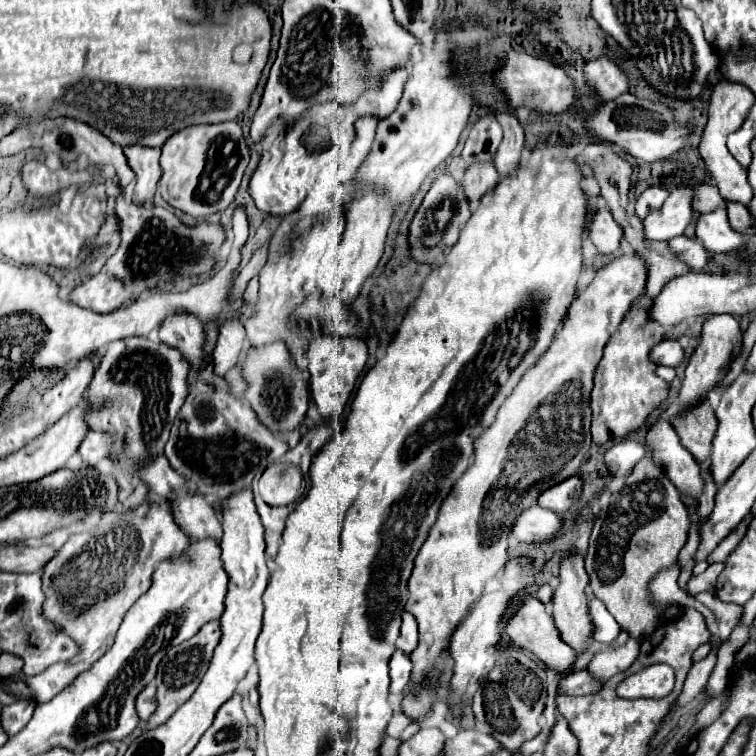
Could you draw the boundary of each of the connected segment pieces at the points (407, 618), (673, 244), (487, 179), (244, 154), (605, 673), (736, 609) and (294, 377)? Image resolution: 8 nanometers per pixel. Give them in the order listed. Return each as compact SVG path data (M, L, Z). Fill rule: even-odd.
M408 612L402 614L402 628L400 628L400 638L396 646L404 650L404 654L412 654L412 650L416 650L418 646L418 626L416 626L414 616Z
M676 236L668 240L668 248L680 262L684 262L692 270L704 270L704 266L708 264L708 252L698 238Z
M492 162L486 164L474 164L466 170L462 188L464 188L464 196L468 198L468 202L480 202L480 198L488 192L496 188L496 182L500 180L496 168Z
M238 122L190 126L176 132L162 148L160 194L170 206L182 210L184 214L194 218L210 218L234 202L248 160L250 152Z
M628 638L628 642L624 646L618 648L606 648L602 652L598 652L592 662L588 664L588 672L592 678L596 678L598 682L606 682L608 678L612 678L614 674L624 672L638 656L638 648L640 642L636 638Z
M702 592L696 594L696 600L700 600L704 606L708 606L716 616L718 616L718 628L720 628L720 638L728 640L728 636L732 634L732 630L740 624L740 614L742 608L740 606L732 606L732 604L722 604L720 598L716 598L714 592Z
M274 342L260 350L248 350L242 362L242 374L248 380L246 400L256 410L260 422L264 422L264 426L274 434L296 428L308 410L308 384L302 380L288 356L290 354L284 342Z

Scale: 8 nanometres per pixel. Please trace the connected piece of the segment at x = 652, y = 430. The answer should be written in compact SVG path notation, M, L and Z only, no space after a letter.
M658 418L646 428L646 454L652 454L656 464L664 466L664 474L668 474L668 480L680 492L686 492L690 498L700 498L700 462L680 446L676 430L666 420Z

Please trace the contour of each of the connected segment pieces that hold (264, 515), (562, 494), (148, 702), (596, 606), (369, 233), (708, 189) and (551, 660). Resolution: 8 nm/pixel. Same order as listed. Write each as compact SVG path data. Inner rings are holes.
M256 496L258 502L258 514L262 518L262 524L266 528L266 554L270 558L276 556L282 532L284 532L284 520L286 516L294 510L296 504L288 504L288 506L268 506L262 502L262 498Z
M570 476L570 478L566 478L566 482L562 482L562 484L558 482L556 486L550 486L548 490L544 490L544 494L540 494L536 504L560 514L560 512L568 510L572 506L572 502L578 498L580 486L582 486L580 478Z
M154 682L148 684L140 694L138 694L138 700L136 700L136 712L140 716L142 722L146 722L154 712L156 712L156 686Z
M600 600L590 602L590 616L592 616L592 640L600 644L612 644L620 634L620 624L612 618L612 614L604 608Z
M366 194L364 198L356 200L348 212L346 212L346 232L330 256L326 264L320 270L320 278L316 282L320 298L336 298L344 306L352 308L356 298L360 296L360 290L368 276L374 272L378 260L382 258L384 252L384 240L386 240L386 230L392 222L392 206L376 196L376 194Z
M696 184L696 202L692 202L694 212L710 212L722 204L718 188L712 184Z
M534 594L526 596L526 600L522 602L522 606L518 608L518 612L506 622L506 634L510 636L510 640L524 648L530 650L532 654L536 654L548 668L554 668L557 673L561 674L561 679L568 677L572 673L572 666L576 660L576 653L572 648L568 648L560 634L558 628L554 626L554 618L550 614L550 610L546 608L546 604L542 604Z

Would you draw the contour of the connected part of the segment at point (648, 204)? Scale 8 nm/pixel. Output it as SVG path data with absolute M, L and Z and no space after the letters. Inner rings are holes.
M656 186L646 188L640 194L640 198L636 200L636 212L638 212L638 216L644 218L648 212L660 208L666 198L668 198L668 190L662 190L662 188L656 188Z

